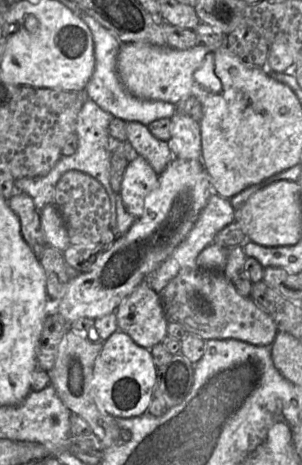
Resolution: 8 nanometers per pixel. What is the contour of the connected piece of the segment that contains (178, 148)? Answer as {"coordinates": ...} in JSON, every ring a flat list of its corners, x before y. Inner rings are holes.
{"coordinates":[[176,112,171,118,171,139,168,143,174,157,202,164,200,121,195,121,190,115]]}

